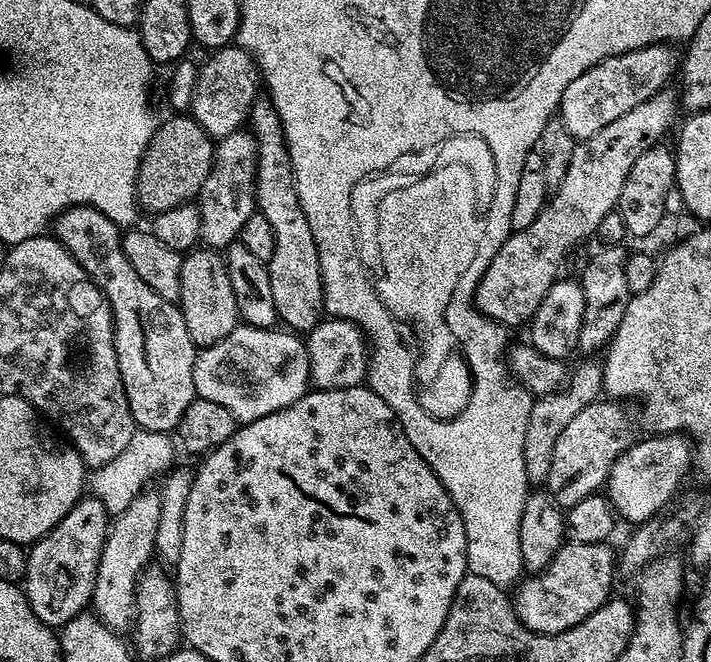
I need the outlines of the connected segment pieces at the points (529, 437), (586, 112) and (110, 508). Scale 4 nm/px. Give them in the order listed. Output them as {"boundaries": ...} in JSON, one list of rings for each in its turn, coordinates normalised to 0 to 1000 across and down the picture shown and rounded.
{"boundaries":[[[[827,541],[823,550],[803,557],[802,566],[790,586],[783,586],[772,598],[750,603],[745,633],[740,636],[740,668],[737,669],[737,708],[744,733],[759,734],[769,727],[771,711],[779,698],[779,672],[790,657],[790,650],[835,606],[845,603],[850,592],[850,559],[842,548]]],[[[916,66],[841,94],[824,106],[824,112],[813,112],[813,118],[796,130],[788,150],[786,181],[812,215],[841,202],[847,190],[858,190],[864,178],[875,178],[880,166],[892,166],[897,154],[909,154],[944,122],[940,121],[944,115],[947,119],[954,103],[951,77],[942,66]]],[[[190,648],[177,680],[149,704],[136,707],[128,715],[128,745],[143,758],[145,767],[155,779],[165,779],[186,761],[188,752],[204,742],[210,733],[208,725],[219,716],[229,718],[243,705],[245,680],[248,681],[248,671],[238,654]]]]}

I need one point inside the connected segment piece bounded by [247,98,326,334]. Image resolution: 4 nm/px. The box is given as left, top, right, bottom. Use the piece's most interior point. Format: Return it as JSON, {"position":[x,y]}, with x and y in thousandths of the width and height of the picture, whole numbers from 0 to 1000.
{"position":[415,420]}

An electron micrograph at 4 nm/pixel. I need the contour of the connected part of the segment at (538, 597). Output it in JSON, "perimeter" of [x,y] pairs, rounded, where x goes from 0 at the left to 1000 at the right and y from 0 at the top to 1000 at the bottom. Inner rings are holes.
{"perimeter":[[[795,819],[765,864],[744,869],[724,884],[726,932],[748,955],[782,961],[790,952],[802,952],[826,931],[834,931],[862,899],[861,875],[869,870],[868,835],[861,835],[855,826],[854,820]]]}

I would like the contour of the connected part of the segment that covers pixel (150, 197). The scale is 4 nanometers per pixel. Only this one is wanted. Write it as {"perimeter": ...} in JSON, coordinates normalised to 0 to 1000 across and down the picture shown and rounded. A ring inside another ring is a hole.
{"perimeter":[[[245,172],[221,189],[205,233],[197,246],[193,272],[193,307],[211,323],[232,320],[277,298],[300,251],[302,216],[291,198],[262,172]]]}

